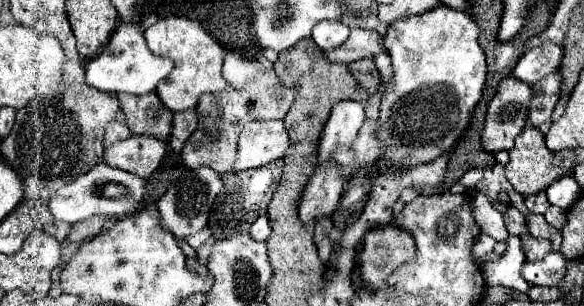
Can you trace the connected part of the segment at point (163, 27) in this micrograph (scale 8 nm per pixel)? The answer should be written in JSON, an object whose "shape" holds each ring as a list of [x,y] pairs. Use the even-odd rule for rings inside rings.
{"shape":[[[183,16],[161,18],[157,24],[145,30],[145,40],[153,54],[169,56],[175,62],[175,68],[171,70],[171,74],[157,84],[157,94],[171,112],[183,112],[183,110],[195,108],[199,96],[205,92],[225,90],[227,82],[221,76],[225,50],[219,46],[215,38],[211,38],[203,30],[203,26],[197,20],[183,18]]]}

